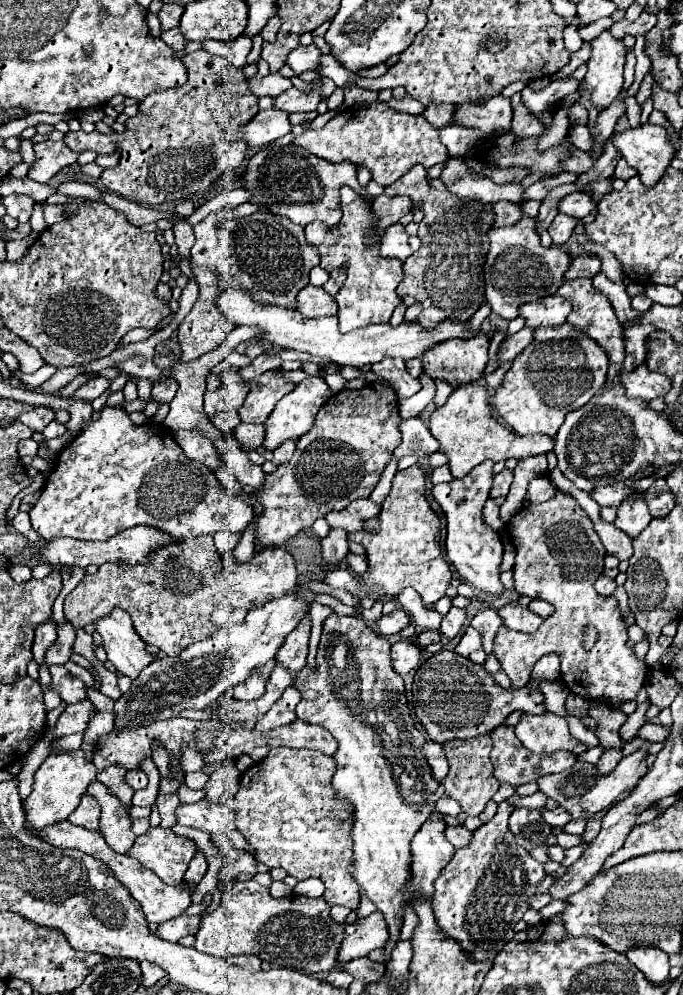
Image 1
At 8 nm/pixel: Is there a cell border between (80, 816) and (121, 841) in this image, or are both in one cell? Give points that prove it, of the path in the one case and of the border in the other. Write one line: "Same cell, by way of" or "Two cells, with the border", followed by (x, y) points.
Two cells, with the border (87, 793), (90, 796), (93, 796), (100, 803), (101, 806), (101, 818), (99, 819), (99, 828), (97, 829), (97, 831)

